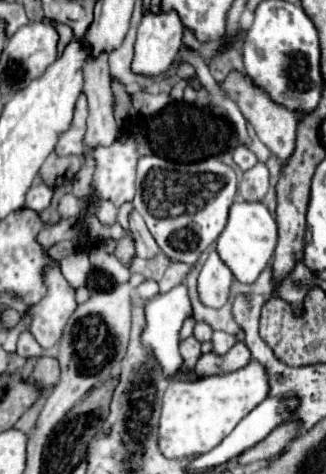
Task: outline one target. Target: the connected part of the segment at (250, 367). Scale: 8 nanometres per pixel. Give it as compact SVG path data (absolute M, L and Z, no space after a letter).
M250 361L246 367L224 375L206 377L194 383L172 381L164 393L160 417L160 451L166 457L192 457L214 449L260 401L268 397L264 369Z

